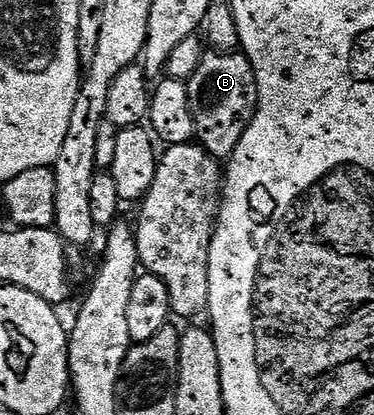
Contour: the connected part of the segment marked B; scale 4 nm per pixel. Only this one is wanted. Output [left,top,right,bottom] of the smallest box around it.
[185,51,258,162]

